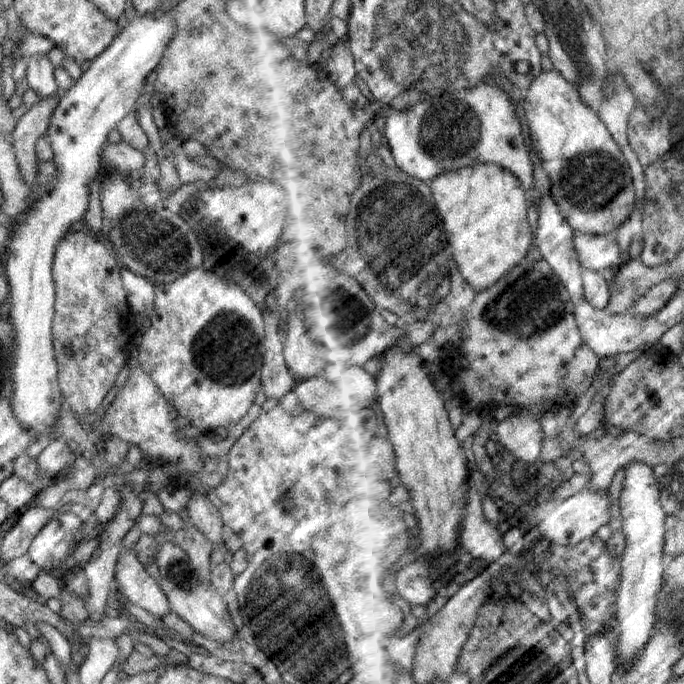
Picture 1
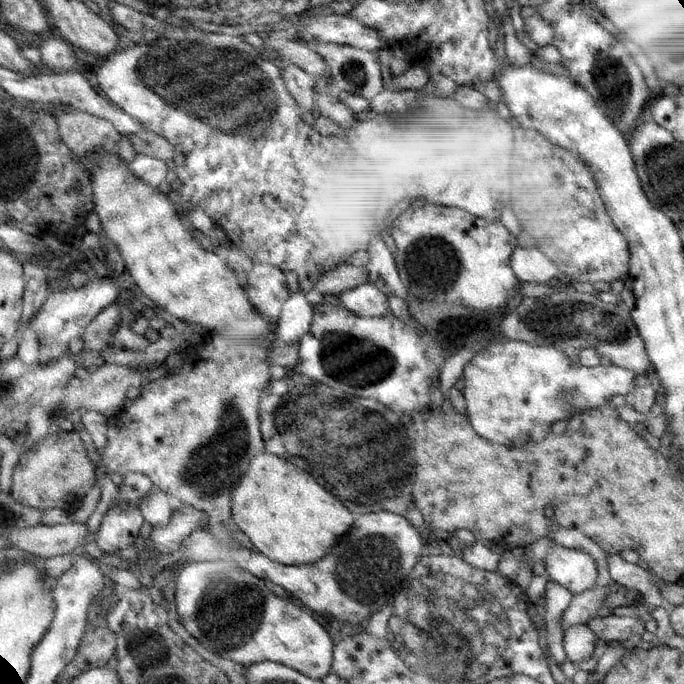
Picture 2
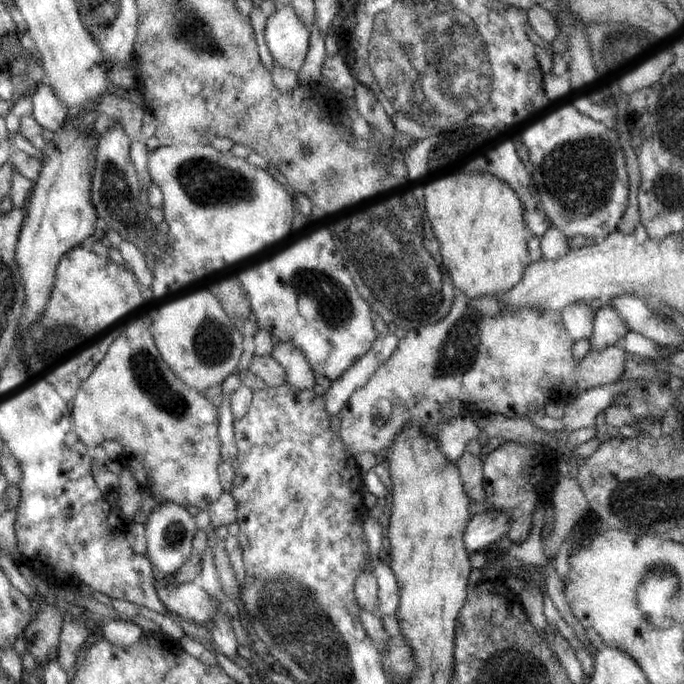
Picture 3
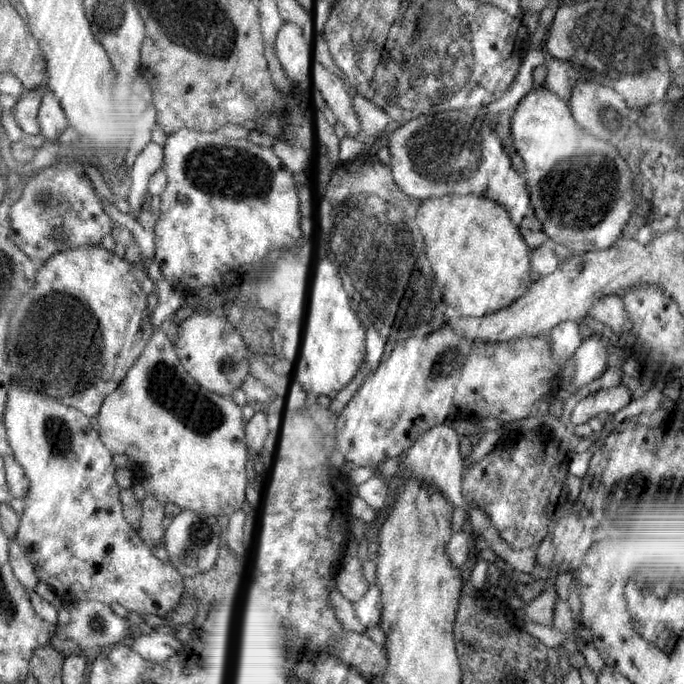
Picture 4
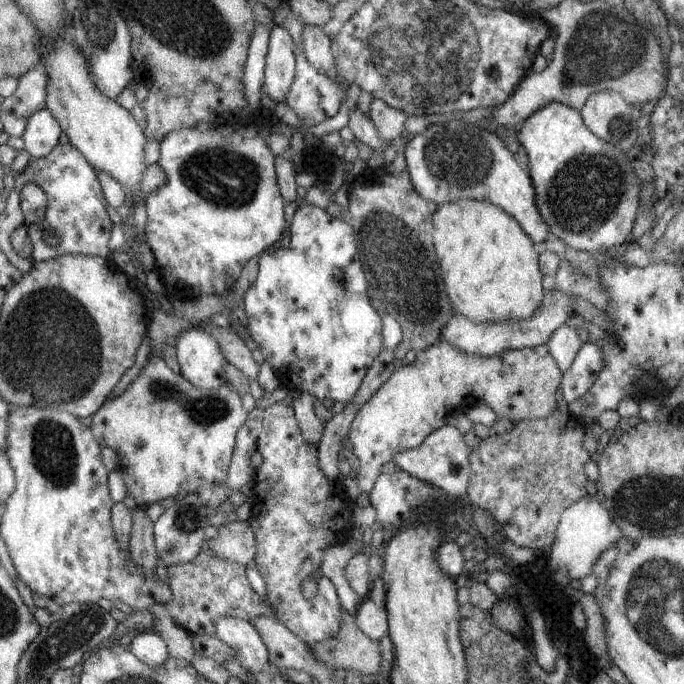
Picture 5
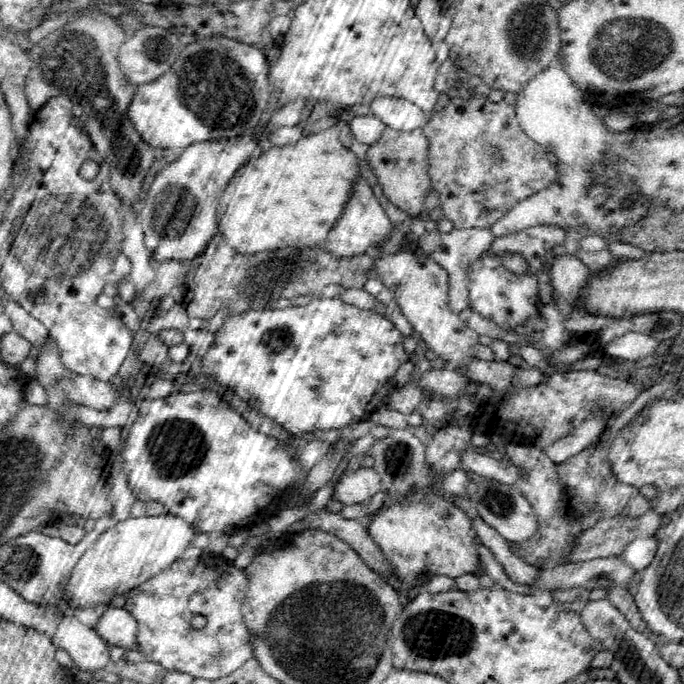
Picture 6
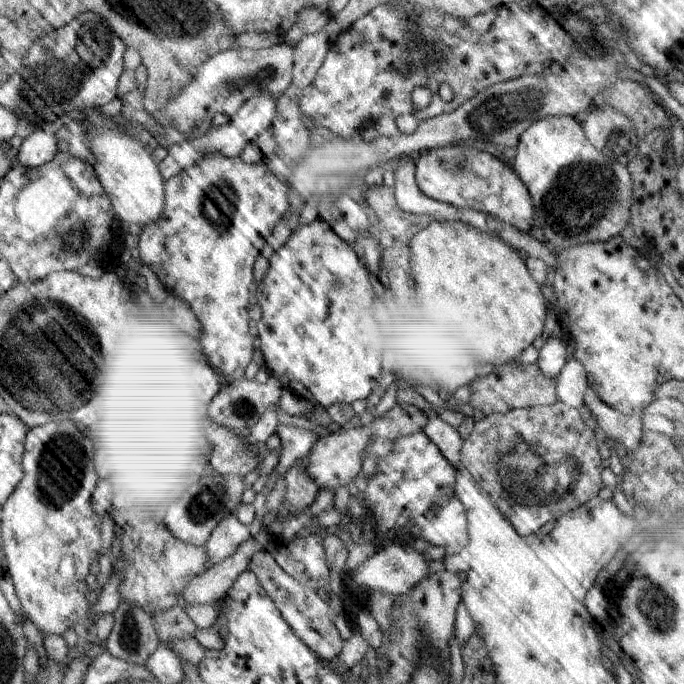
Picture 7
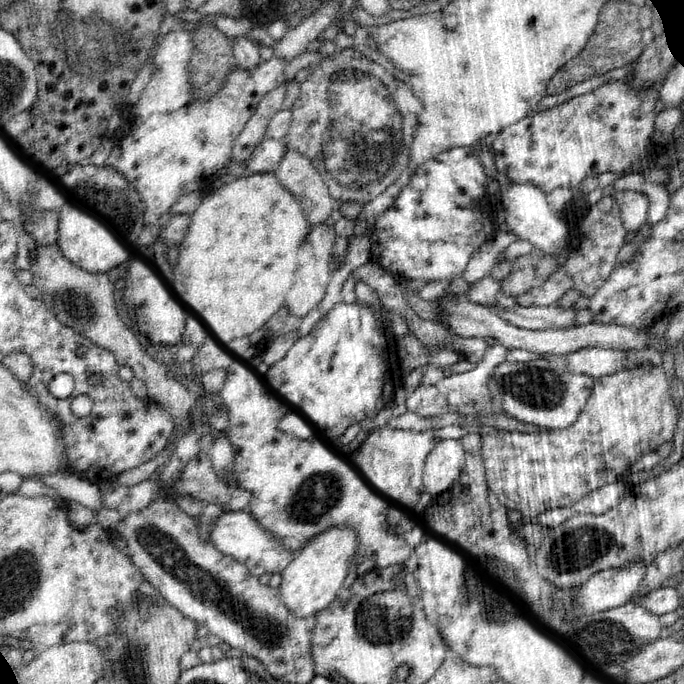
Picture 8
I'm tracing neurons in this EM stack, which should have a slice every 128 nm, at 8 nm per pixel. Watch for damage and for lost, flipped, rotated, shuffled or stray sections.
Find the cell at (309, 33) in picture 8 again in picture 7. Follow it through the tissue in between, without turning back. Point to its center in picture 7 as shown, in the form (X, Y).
(627, 430)

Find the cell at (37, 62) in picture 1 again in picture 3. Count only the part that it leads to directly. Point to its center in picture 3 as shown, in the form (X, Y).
(49, 114)

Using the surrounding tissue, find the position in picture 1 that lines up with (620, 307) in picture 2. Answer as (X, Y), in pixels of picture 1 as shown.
(96, 215)

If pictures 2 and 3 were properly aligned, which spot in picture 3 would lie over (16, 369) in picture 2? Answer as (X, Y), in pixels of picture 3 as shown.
(620, 504)

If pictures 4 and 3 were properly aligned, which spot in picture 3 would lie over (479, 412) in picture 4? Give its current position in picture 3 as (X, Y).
(485, 404)

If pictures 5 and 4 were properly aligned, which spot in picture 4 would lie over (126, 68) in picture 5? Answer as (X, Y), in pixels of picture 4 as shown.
(136, 69)

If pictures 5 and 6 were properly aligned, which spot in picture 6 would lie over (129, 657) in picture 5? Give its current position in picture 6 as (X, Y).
(638, 580)

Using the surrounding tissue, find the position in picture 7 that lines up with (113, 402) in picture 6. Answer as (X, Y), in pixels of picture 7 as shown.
(263, 119)

